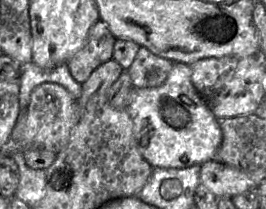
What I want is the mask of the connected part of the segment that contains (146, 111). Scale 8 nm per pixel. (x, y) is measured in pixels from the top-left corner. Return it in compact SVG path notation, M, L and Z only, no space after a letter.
M174 63L165 83L155 88L133 87L129 93L127 112L133 121L133 134L139 152L153 167L186 169L212 161L222 143L219 120L192 84L192 71L189 65Z

